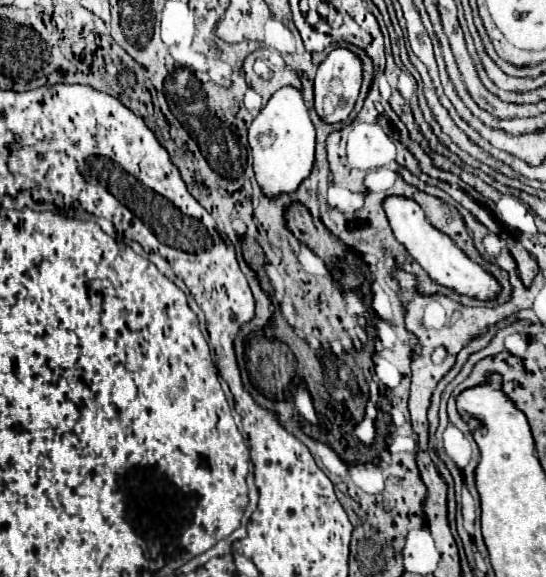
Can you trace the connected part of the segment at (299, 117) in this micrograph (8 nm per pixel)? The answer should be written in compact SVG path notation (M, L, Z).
M283 87L269 99L249 127L249 147L253 153L253 171L263 195L275 199L299 189L299 185L311 175L315 161L315 127L299 89Z

